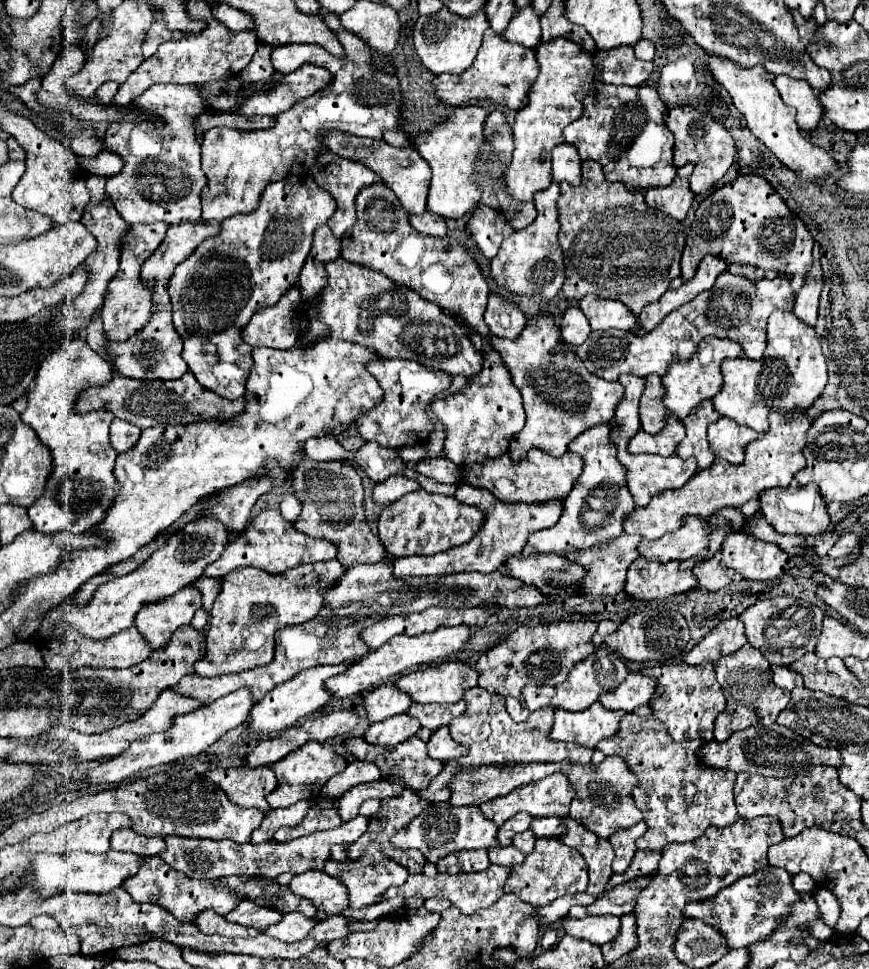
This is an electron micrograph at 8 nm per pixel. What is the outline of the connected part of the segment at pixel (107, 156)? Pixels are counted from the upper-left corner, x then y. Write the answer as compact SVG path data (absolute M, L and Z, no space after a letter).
M104 149L92 161L80 161L80 169L84 169L84 173L98 173L104 177L112 177L120 173L122 167L124 167L124 159L120 155L114 155L110 149Z

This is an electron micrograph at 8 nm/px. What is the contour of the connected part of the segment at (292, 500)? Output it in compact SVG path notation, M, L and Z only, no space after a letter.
M288 493L288 495L280 501L280 513L282 513L284 519L296 521L298 515L300 515L300 501L298 501L292 493Z

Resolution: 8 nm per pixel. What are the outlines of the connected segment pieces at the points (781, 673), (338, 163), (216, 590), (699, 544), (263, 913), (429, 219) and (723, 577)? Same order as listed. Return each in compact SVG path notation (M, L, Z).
M772 667L772 673L774 673L774 683L786 691L792 691L794 687L802 685L800 673L792 671L790 667Z
M326 149L324 153L318 153L316 163L310 167L310 173L312 173L316 185L322 187L322 189L326 189L326 191L336 199L338 209L336 209L336 213L330 217L328 225L330 225L334 237L340 239L342 233L348 231L348 229L354 225L354 221L356 221L354 197L356 197L356 193L360 191L360 187L366 187L366 185L376 183L376 181L380 181L380 179L378 179L368 167L364 167L362 163L358 163L358 161L350 161L350 159L344 159L344 157L338 157L338 155L334 155L332 151L328 151L328 149Z
M200 577L194 587L202 591L202 607L210 611L214 599L216 599L216 597L220 595L220 591L222 591L222 579L220 579L220 577L210 577L210 579L208 579L208 577Z
M690 515L682 519L682 527L676 529L674 533L668 533L656 541L642 539L638 545L638 555L648 559L656 557L662 563L674 559L684 561L690 557L706 557L706 549L708 549L706 533L708 529L704 525L704 519Z
M242 899L240 905L232 913L226 915L226 919L246 925L246 927L254 927L258 931L264 931L264 929L276 925L278 921L282 921L282 913L268 909L268 907L258 907L250 899Z
M424 213L424 215L416 215L416 217L410 217L410 225L424 233L424 235L430 235L430 237L440 237L444 239L448 235L448 227L446 227L446 219L438 217L438 215L432 215L432 213Z
M716 553L708 561L696 563L696 567L692 571L698 579L698 585L708 589L708 591L718 591L718 589L728 587L734 581L734 575L736 575L736 573L732 573L732 569L724 569L720 565L720 553Z

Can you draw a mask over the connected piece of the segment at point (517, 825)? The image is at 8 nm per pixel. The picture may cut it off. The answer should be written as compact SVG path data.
M516 813L516 817L508 819L500 829L500 843L506 847L506 845L512 845L512 839L516 833L522 833L526 829L530 829L530 823L532 823L532 815L530 813Z

